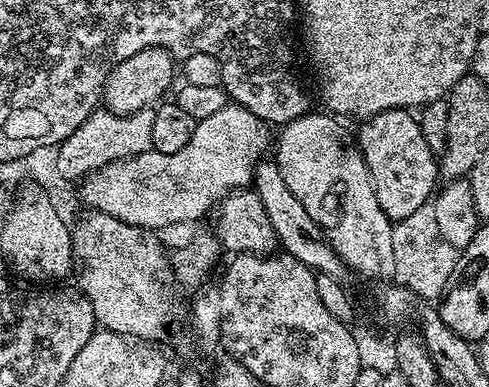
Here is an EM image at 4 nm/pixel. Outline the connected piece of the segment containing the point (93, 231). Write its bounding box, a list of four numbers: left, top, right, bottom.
[72,211,199,361]

